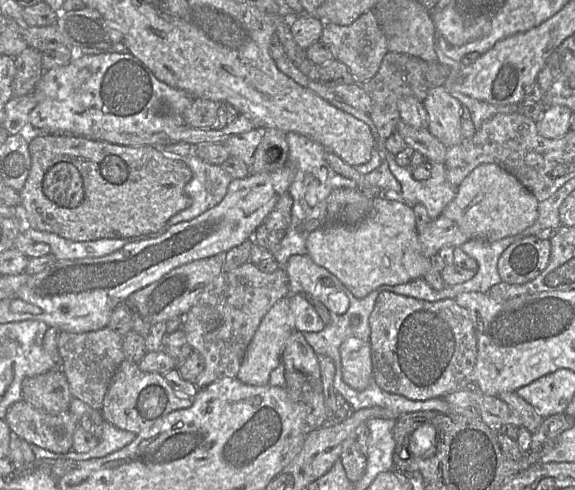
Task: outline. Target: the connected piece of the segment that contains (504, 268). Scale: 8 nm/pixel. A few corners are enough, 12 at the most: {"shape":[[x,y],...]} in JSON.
{"shape":[[523,237],[501,254],[510,284],[535,279],[549,264],[551,241]]}

